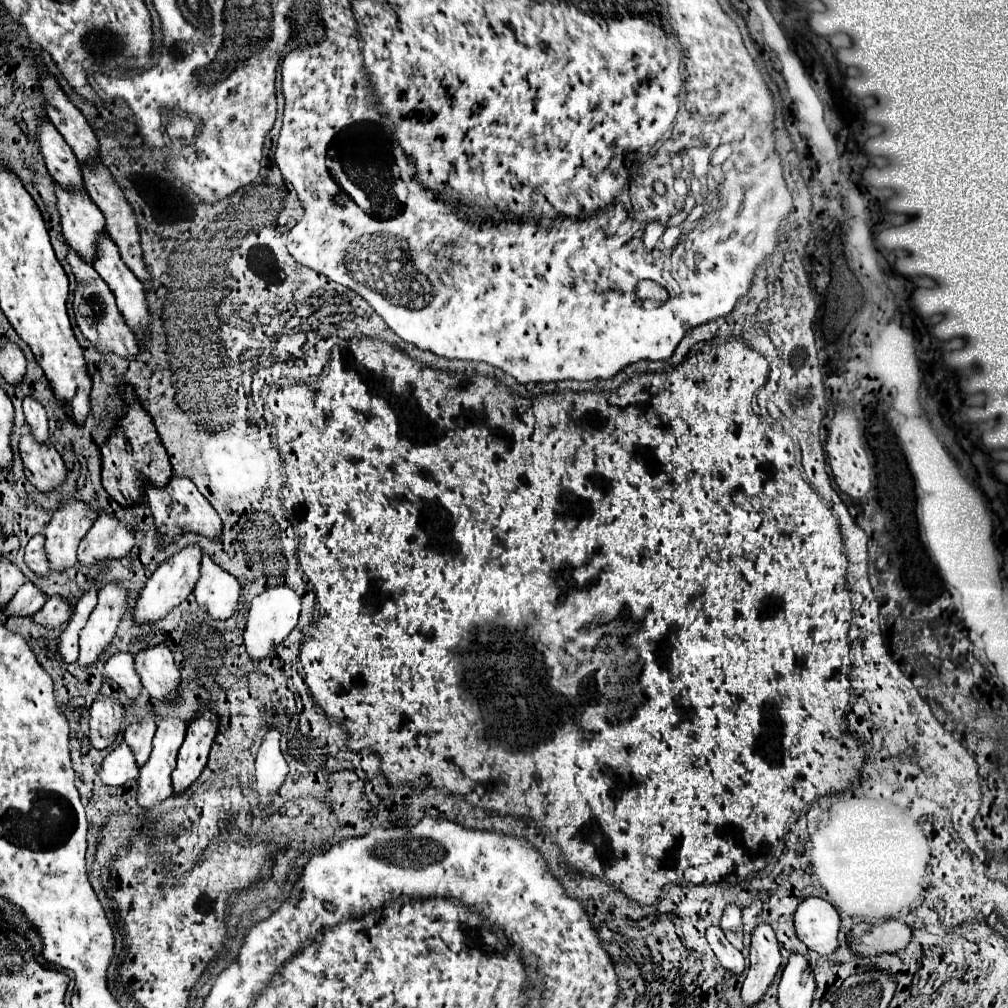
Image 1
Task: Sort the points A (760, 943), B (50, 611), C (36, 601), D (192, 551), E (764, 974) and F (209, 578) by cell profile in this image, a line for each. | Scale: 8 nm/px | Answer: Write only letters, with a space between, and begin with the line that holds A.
A E
B
C
D
F

